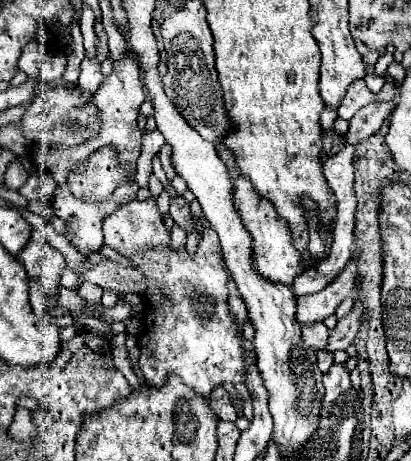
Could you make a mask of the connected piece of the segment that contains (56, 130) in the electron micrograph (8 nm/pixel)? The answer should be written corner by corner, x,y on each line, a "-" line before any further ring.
52,88
37,96
20,118
20,128
24,138
28,140
48,140
52,144
76,146
84,140
96,136
96,108
90,104
92,96
88,96
80,88

